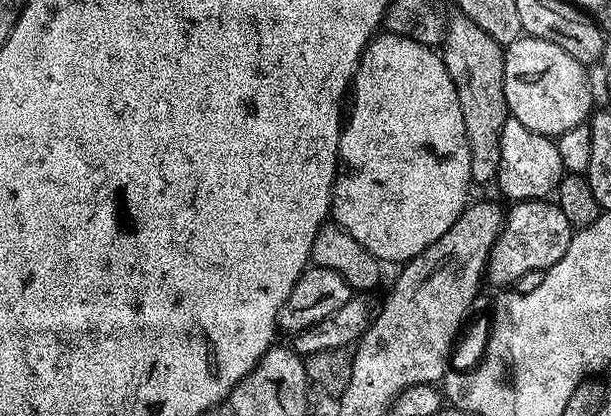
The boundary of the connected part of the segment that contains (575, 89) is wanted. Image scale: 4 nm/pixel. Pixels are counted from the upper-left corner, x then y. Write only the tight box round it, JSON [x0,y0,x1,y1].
[504,34,591,138]

